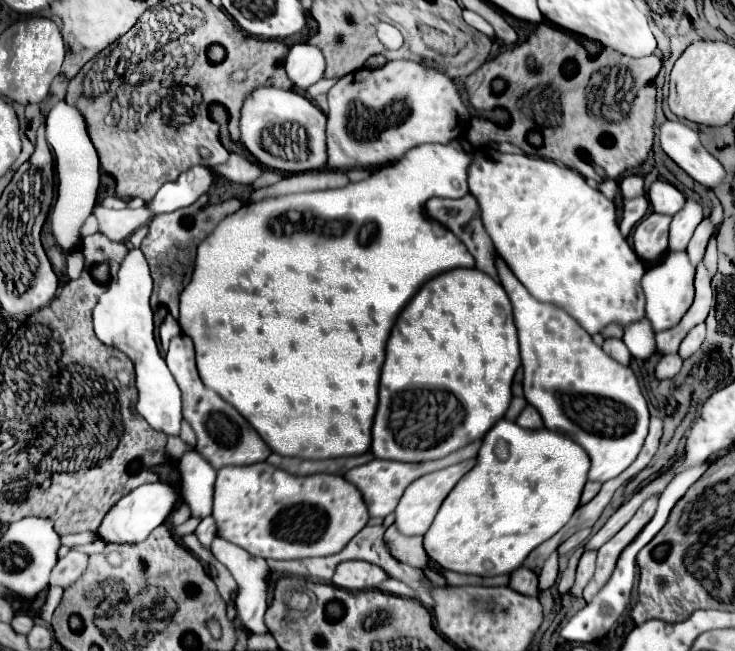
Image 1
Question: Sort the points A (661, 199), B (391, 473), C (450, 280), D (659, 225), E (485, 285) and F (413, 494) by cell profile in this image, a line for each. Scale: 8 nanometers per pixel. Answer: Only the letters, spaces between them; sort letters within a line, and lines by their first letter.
A
B
C E
D
F

